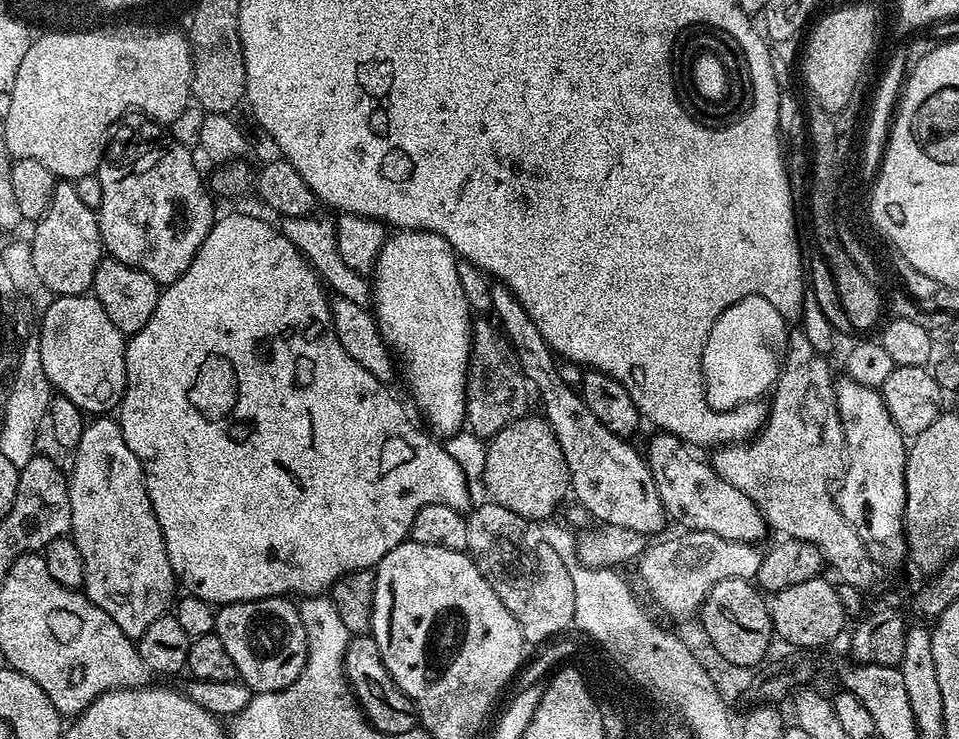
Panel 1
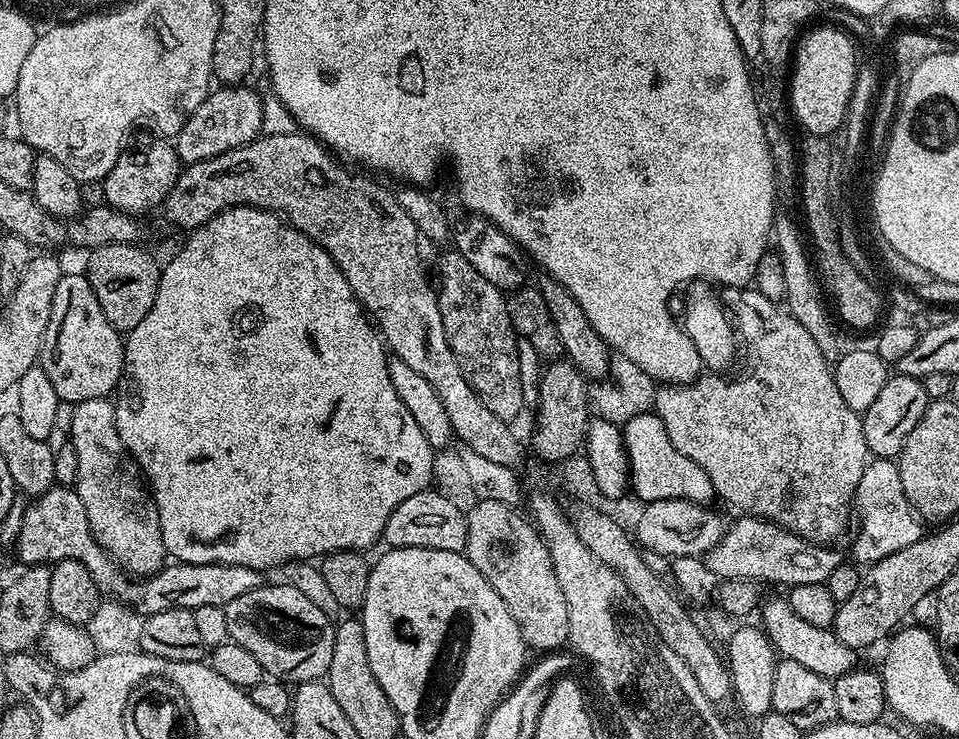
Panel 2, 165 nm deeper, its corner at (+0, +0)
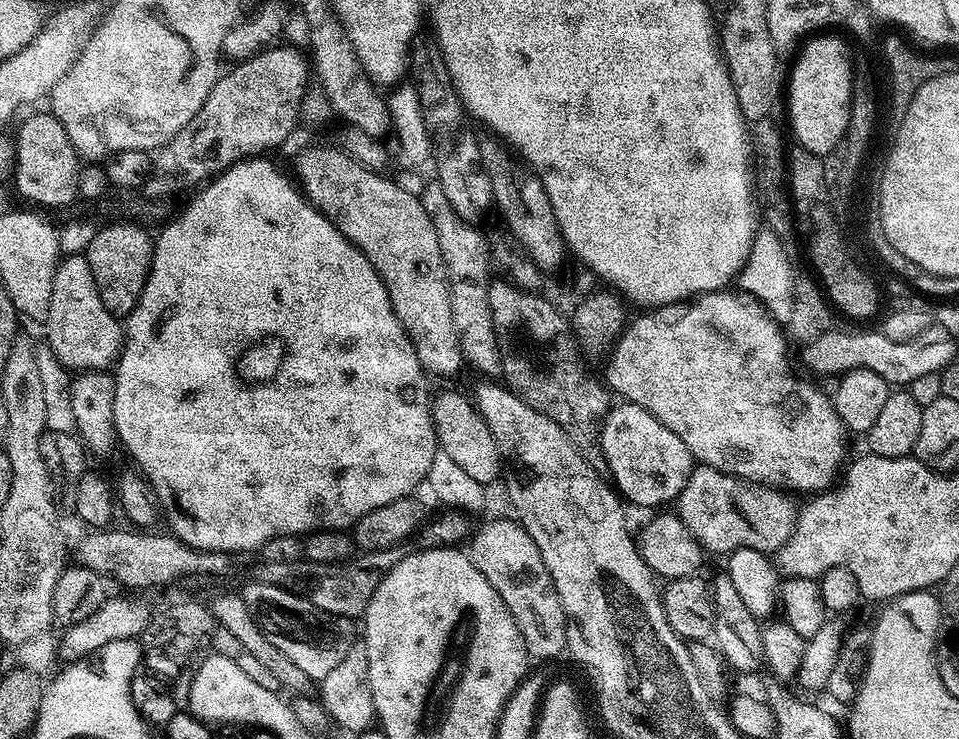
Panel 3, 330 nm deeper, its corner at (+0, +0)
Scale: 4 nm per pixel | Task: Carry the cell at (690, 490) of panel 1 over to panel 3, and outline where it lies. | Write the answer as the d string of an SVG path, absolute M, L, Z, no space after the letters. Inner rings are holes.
M627 402L617 403L604 417L600 428L600 449L617 493L629 505L637 504L640 508L671 505L686 486L694 467L686 442L682 442L670 426L662 426L654 414L642 410L642 406Z

